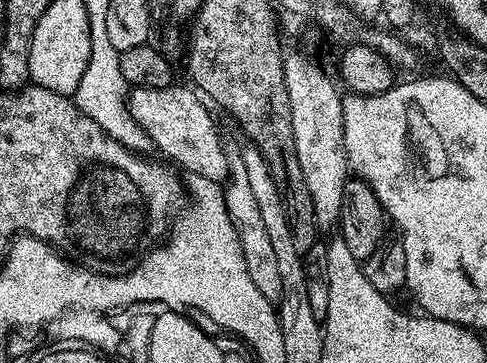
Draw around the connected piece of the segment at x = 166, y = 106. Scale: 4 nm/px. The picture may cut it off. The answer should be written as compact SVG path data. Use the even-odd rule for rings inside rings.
M180 85L163 89L132 88L127 95L129 111L149 134L150 144L163 151L172 164L178 163L189 175L224 184L229 178L231 158L225 152L225 143L209 112L210 104L196 90L190 90Z

